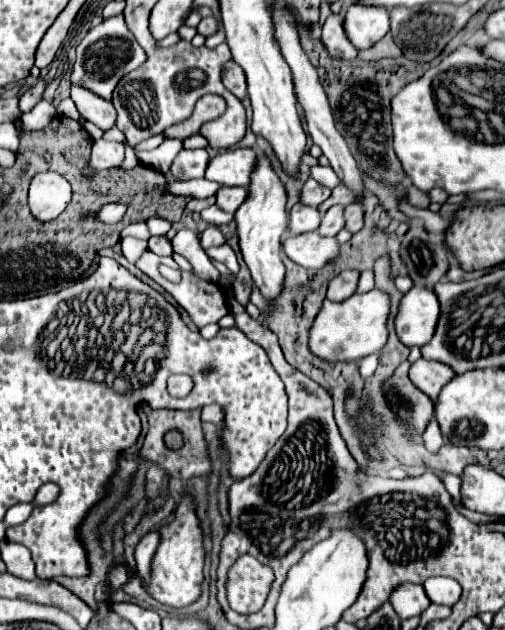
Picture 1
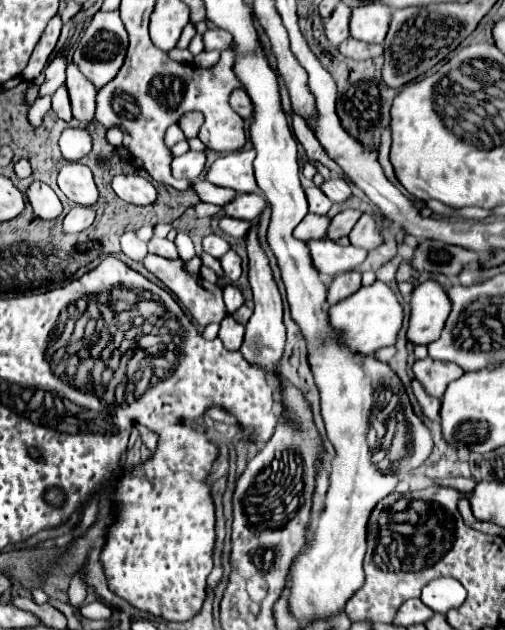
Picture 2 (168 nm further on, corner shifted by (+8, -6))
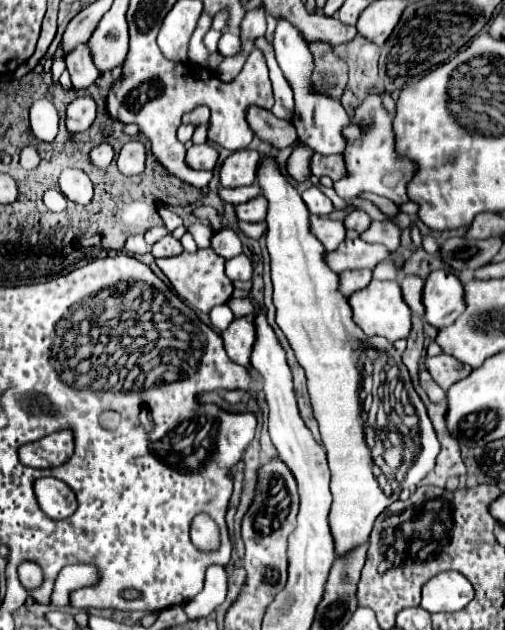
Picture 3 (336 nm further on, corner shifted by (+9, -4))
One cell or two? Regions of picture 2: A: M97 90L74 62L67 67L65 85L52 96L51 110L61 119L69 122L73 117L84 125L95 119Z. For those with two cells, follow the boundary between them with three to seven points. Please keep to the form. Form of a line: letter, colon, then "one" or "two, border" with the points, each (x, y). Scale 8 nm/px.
A: two, border (65, 85), (70, 101), (73, 116)

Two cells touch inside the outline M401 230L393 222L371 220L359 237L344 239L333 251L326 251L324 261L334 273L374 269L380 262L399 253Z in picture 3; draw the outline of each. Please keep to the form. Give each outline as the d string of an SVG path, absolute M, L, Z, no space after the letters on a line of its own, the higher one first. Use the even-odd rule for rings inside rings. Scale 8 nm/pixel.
M371 220L371 224L364 233L359 234L359 237L366 243L384 245L391 254L396 254L401 249L401 232L393 222Z
M360 237L344 239L333 251L326 251L324 261L334 273L357 269L374 269L380 262L390 260L392 254L381 244L362 241Z

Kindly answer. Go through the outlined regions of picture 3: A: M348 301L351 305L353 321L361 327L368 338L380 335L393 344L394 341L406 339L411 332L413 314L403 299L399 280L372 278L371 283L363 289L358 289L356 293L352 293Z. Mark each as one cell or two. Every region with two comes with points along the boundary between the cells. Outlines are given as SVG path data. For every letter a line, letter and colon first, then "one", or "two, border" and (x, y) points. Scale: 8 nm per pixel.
A: one

